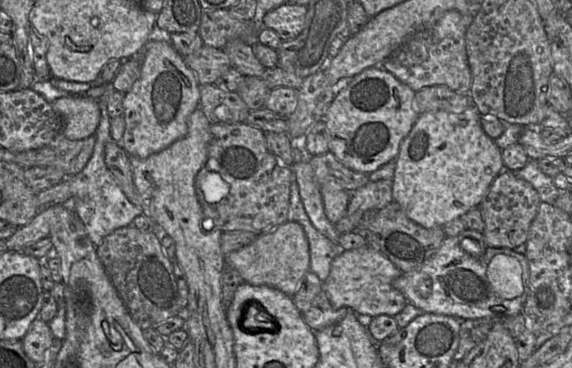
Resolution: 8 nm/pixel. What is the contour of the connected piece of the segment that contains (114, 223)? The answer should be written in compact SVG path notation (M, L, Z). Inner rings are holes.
M103 94L97 101L100 107L101 119L95 132L95 146L91 158L83 170L73 177L69 177L71 190L70 207L74 209L93 244L97 247L103 238L114 230L131 225L132 220L143 213L141 206L131 203L117 180L107 168L105 163L105 144L114 141L110 134L110 116L107 112L107 99L109 94Z

